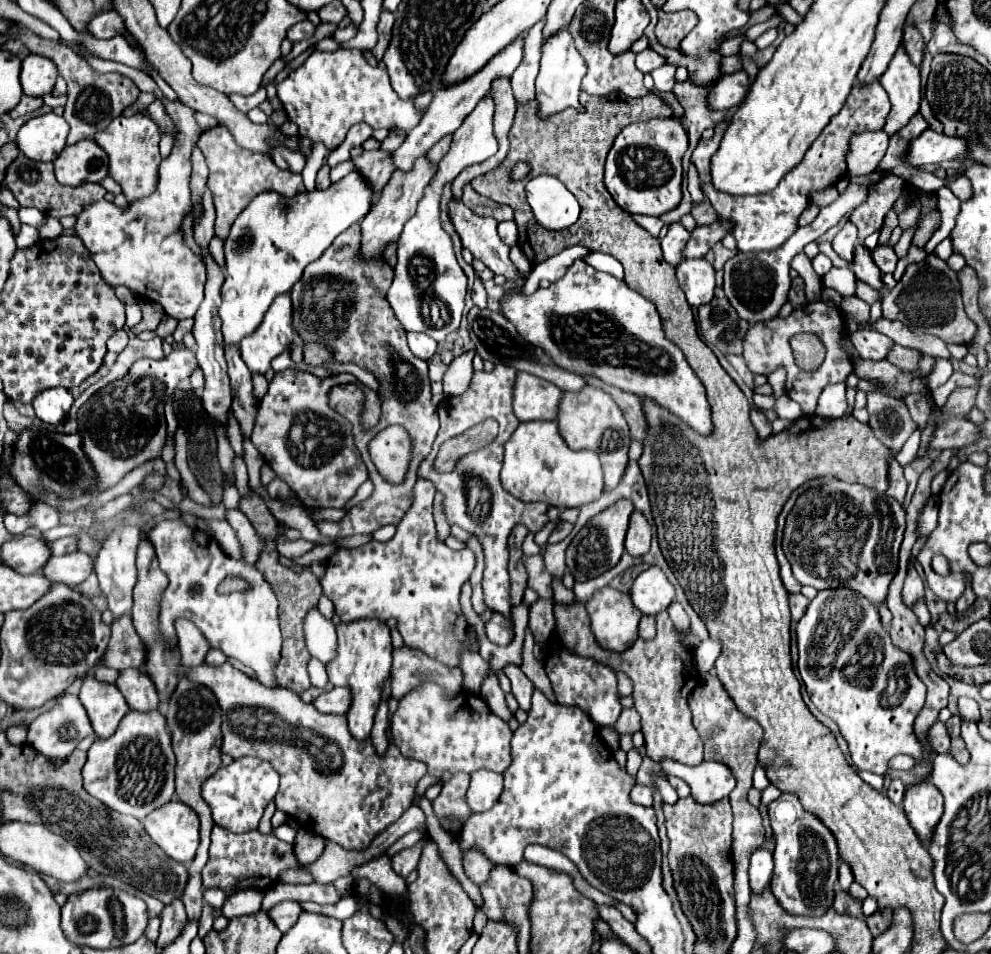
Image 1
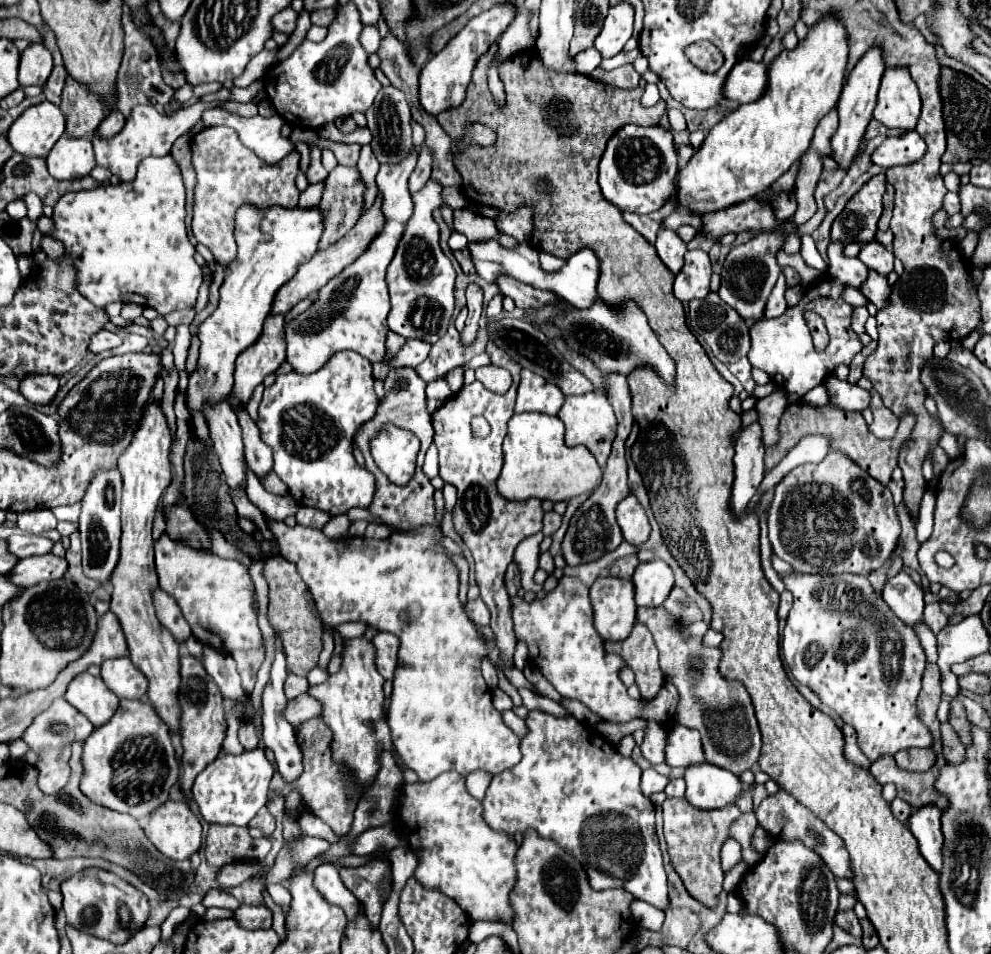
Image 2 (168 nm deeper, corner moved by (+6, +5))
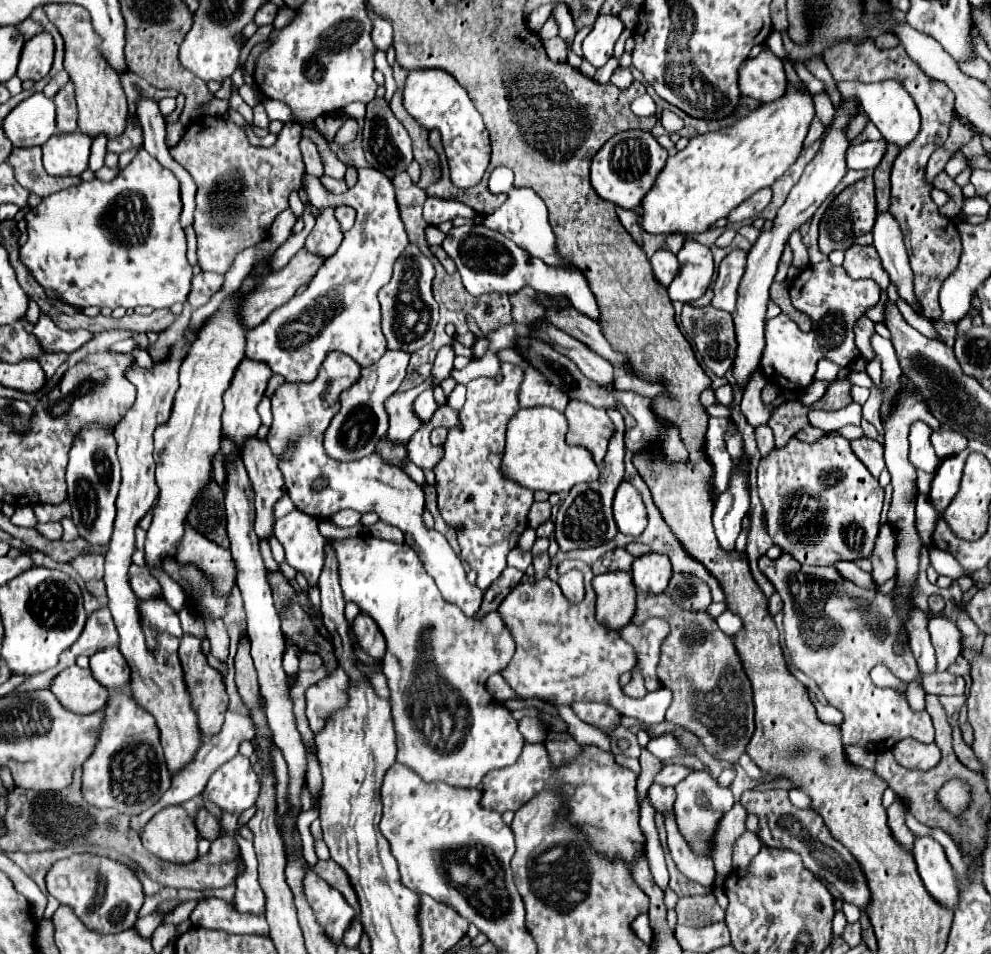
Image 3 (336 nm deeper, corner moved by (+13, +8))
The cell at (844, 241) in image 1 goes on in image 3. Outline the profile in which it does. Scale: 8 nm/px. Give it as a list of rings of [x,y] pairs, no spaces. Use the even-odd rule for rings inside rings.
[[[829,260],[807,266],[795,278],[789,295],[793,306],[811,318],[811,330],[803,332],[785,314],[767,320],[767,346],[761,358],[761,370],[767,382],[775,382],[791,392],[801,392],[813,382],[815,366],[821,358],[827,358],[841,368],[849,366],[859,356],[859,350],[853,342],[855,322],[879,302],[879,292],[881,290],[873,280],[853,280],[847,276],[843,266],[833,266]]]

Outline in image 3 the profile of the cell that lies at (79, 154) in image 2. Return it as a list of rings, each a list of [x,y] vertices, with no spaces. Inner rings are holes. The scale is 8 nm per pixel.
[[[81,130],[71,134],[55,132],[43,144],[43,166],[51,176],[79,176],[87,170],[91,138]]]

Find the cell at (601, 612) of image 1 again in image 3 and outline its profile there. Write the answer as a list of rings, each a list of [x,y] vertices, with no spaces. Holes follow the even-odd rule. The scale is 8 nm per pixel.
[[[631,572],[595,576],[593,588],[597,592],[597,620],[611,630],[627,626],[635,612],[635,586]]]

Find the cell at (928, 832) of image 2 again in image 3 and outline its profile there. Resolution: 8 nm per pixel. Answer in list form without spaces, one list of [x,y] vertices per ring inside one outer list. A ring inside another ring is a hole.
[[[917,836],[913,856],[915,856],[919,876],[927,888],[927,892],[941,906],[955,910],[959,904],[961,890],[957,884],[955,870],[951,868],[941,844],[933,838]]]

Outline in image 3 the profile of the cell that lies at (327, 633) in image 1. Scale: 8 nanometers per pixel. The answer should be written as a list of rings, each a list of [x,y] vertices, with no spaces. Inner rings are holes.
[[[337,668],[333,674],[325,676],[307,690],[307,718],[315,734],[325,726],[325,722],[331,714],[335,714],[335,710],[347,706],[347,686],[347,674]]]

